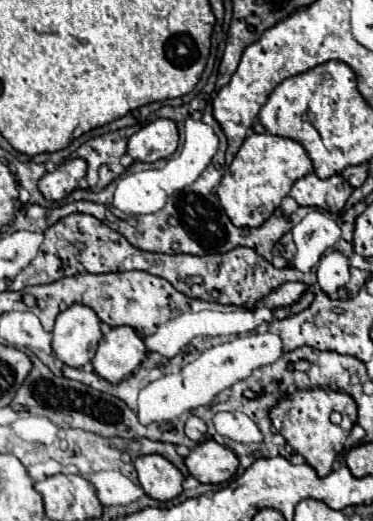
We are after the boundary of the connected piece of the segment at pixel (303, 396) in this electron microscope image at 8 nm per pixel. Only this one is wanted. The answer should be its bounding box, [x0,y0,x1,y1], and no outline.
[271,389,357,477]

